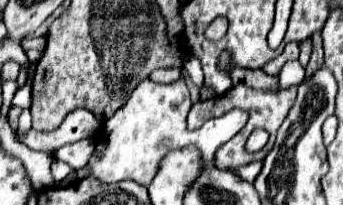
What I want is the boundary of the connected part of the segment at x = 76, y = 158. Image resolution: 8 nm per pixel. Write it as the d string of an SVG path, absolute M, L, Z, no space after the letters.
M83 139L71 145L63 145L61 149L57 149L53 153L53 157L57 161L65 161L67 165L71 165L73 169L83 169L85 163L89 161L89 155L95 149L95 139Z

